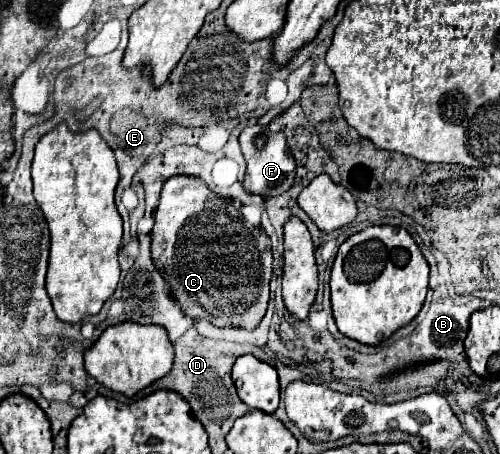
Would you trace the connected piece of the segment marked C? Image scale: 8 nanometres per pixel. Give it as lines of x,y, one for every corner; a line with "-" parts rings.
174,175
162,187
150,237
152,261
184,315
248,331
262,321
272,277
270,237
250,225
232,201
216,197
200,177

